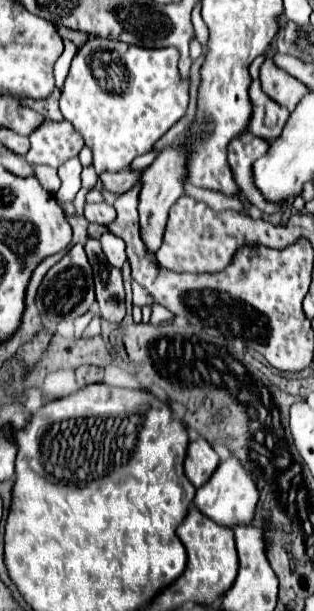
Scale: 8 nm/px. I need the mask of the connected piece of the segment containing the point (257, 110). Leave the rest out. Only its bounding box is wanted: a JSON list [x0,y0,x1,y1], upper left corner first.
[248,57,290,141]

